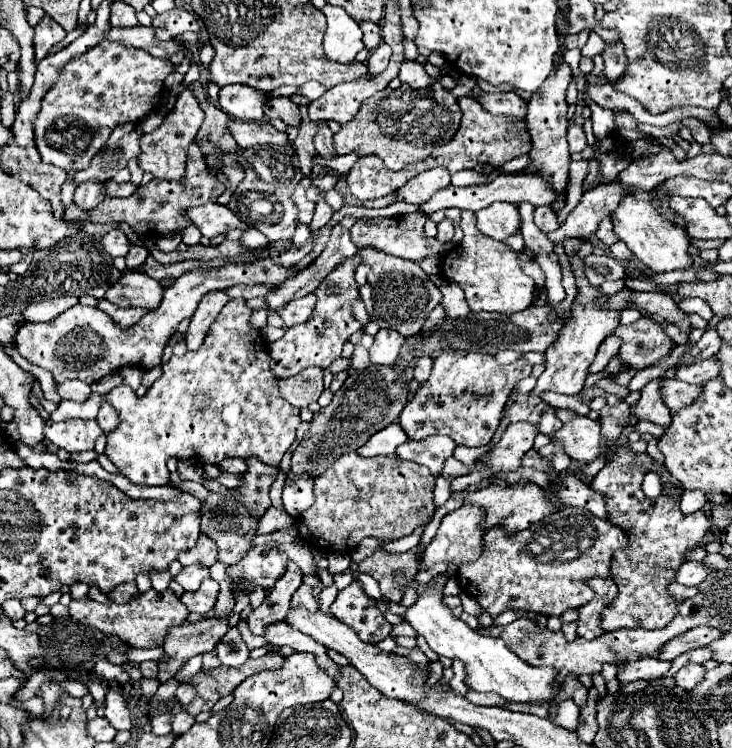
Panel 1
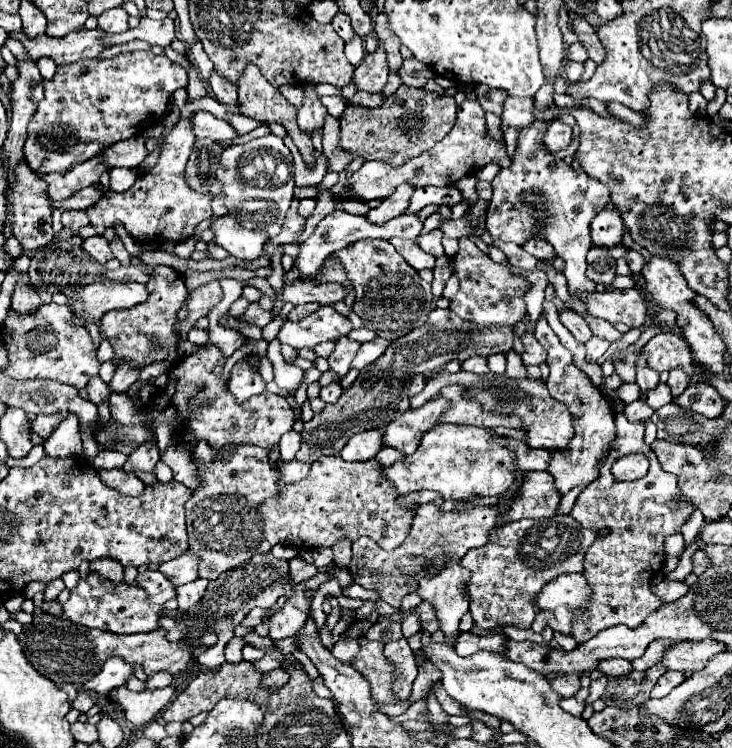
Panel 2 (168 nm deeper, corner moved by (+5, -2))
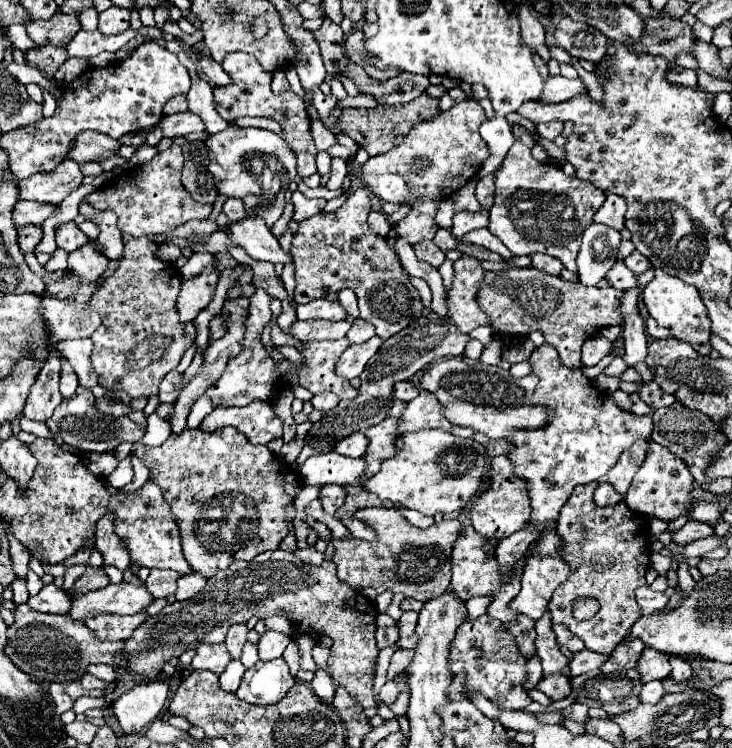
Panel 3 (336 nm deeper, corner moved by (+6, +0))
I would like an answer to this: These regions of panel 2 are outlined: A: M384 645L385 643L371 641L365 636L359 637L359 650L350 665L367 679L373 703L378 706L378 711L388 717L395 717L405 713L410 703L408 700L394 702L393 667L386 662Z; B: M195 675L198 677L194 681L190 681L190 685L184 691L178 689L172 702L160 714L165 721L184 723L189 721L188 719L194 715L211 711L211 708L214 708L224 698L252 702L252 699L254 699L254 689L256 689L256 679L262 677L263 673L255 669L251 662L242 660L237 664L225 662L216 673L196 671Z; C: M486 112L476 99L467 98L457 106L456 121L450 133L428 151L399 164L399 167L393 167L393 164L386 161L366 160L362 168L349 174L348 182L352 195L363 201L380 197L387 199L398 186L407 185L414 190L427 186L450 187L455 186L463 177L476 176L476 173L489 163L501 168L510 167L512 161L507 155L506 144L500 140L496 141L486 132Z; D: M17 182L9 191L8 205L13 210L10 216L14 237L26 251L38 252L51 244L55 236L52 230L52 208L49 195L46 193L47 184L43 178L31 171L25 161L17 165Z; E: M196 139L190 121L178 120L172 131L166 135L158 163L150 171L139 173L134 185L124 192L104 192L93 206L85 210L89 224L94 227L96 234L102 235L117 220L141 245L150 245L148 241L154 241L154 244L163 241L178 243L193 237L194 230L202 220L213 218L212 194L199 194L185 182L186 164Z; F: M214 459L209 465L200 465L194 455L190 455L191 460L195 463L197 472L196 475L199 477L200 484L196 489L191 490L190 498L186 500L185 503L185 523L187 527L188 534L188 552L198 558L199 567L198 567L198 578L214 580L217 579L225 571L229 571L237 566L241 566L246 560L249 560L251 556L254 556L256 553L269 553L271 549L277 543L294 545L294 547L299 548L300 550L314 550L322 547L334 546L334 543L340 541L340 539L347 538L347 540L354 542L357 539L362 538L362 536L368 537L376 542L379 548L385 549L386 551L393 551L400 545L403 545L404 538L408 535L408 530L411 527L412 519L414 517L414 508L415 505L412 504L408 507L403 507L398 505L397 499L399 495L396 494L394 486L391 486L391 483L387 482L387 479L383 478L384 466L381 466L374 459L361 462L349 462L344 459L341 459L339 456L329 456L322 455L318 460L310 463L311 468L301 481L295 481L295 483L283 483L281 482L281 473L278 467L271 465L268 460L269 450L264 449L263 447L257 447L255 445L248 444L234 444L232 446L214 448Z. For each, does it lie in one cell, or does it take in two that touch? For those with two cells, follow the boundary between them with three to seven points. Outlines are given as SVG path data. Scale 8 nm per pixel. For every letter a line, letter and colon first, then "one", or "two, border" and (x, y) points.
A: one
B: one
C: one
D: one
E: one
F: one

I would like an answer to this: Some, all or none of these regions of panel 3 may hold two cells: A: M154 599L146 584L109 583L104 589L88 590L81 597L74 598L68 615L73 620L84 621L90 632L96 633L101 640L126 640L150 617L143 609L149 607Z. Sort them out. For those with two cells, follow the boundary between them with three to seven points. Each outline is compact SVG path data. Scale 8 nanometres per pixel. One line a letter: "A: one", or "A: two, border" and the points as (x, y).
A: two, border (142, 611), (140, 610), (133, 614), (100, 612), (83, 620)

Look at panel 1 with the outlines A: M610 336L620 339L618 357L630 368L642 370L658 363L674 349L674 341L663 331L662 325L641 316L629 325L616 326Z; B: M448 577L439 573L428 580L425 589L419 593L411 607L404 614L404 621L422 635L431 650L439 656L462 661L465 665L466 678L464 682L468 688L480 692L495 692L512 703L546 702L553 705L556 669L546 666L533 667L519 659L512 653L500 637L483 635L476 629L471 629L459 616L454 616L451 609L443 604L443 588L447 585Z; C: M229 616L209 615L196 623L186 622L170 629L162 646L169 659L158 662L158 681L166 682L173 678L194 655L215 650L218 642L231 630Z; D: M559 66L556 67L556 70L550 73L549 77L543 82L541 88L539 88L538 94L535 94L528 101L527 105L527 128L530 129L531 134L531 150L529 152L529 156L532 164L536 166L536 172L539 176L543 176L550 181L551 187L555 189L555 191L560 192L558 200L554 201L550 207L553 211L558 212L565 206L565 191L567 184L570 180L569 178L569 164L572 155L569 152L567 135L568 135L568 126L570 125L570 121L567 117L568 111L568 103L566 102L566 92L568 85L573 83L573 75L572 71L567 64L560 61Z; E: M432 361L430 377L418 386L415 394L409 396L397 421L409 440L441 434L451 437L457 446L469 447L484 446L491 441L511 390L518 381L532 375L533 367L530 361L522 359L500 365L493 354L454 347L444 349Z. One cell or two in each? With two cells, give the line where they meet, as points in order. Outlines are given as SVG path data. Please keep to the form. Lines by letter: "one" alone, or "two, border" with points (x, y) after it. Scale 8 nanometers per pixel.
A: one
B: one
C: one
D: one
E: one

